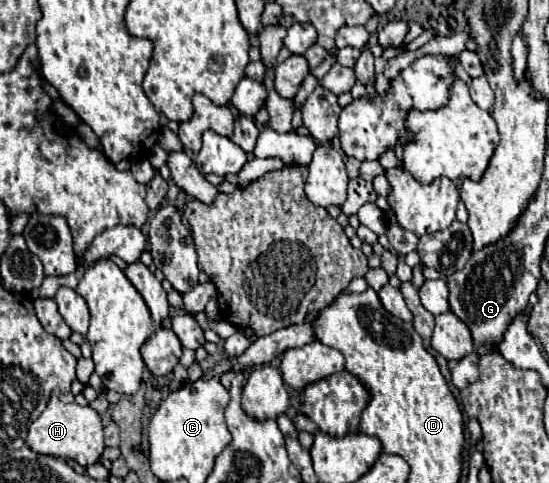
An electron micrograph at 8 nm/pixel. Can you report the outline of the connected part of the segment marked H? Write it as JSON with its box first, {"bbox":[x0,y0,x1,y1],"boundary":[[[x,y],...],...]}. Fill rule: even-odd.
{"bbox":[25,397,105,467],"boundary":[[[51,397],[47,409],[41,413],[29,427],[29,435],[25,443],[35,451],[43,455],[53,455],[61,459],[73,459],[81,467],[89,467],[99,461],[105,443],[103,443],[103,425],[97,411],[91,407],[81,407],[77,403],[61,403],[59,397]]]}

